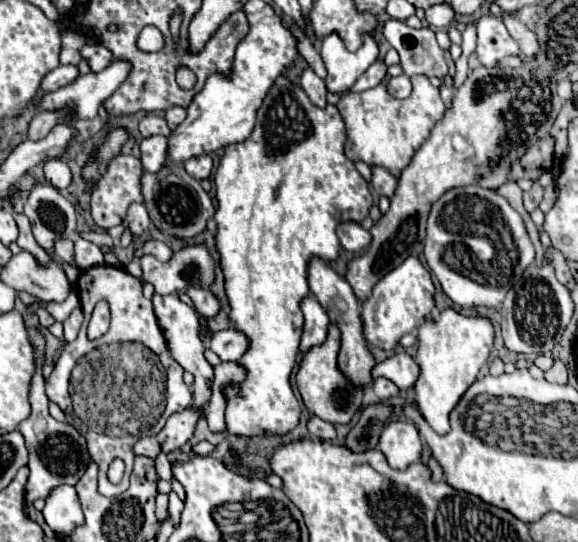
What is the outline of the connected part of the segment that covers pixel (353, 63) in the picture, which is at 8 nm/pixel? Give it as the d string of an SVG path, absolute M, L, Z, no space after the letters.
M332 33L322 39L320 55L328 69L328 91L342 93L350 89L356 83L356 79L378 59L378 45L370 33L364 33L362 47L358 51L348 51L340 35Z

